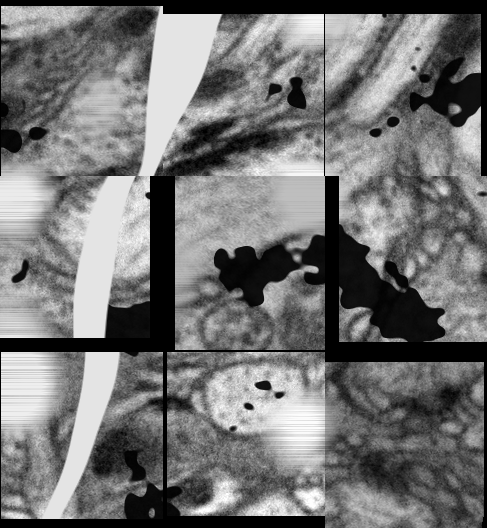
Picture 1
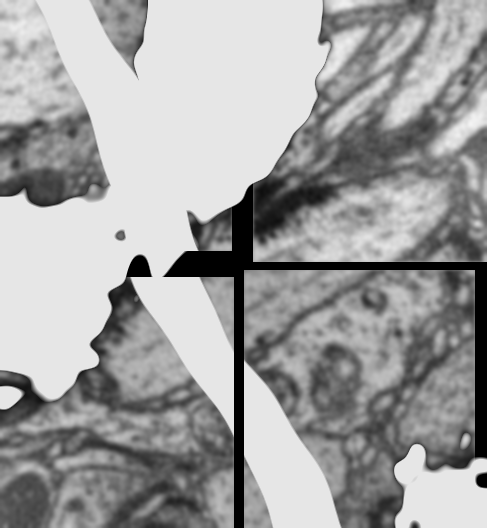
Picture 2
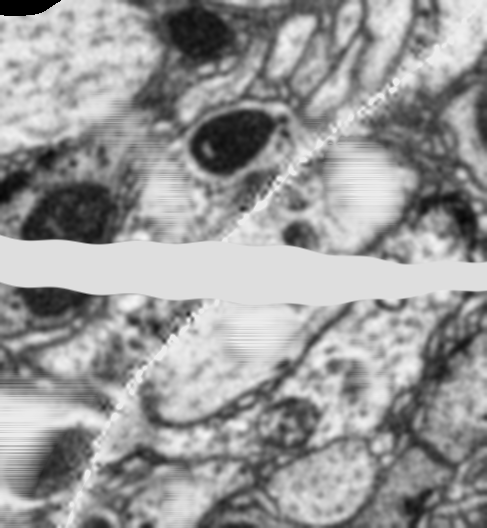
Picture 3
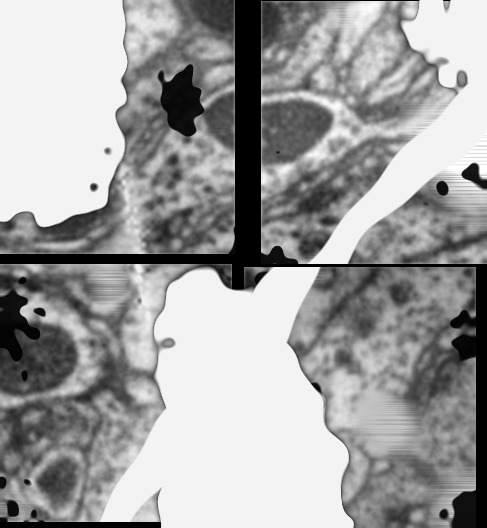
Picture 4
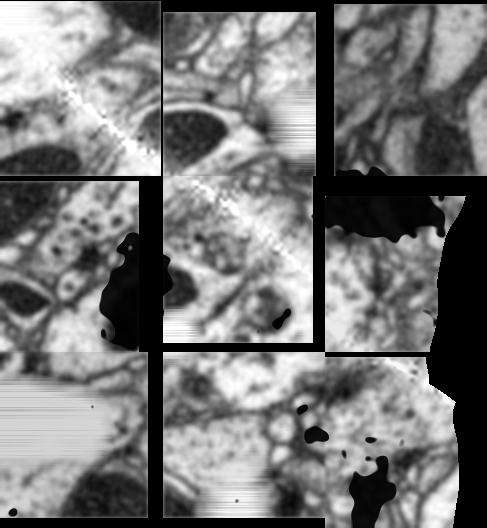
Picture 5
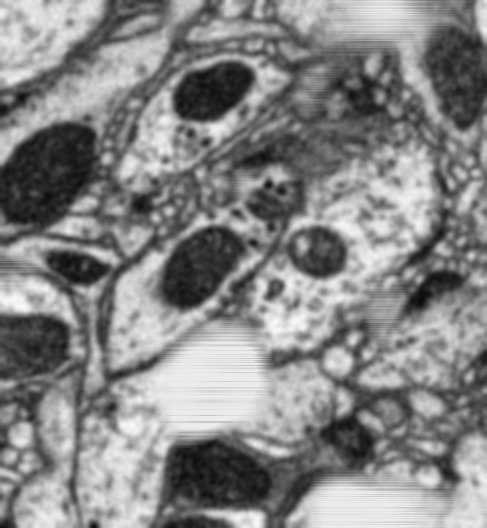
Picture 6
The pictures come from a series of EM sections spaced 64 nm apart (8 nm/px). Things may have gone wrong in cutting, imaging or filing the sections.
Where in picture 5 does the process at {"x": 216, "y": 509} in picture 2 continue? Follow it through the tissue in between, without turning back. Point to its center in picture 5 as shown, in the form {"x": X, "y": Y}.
{"x": 224, "y": 457}

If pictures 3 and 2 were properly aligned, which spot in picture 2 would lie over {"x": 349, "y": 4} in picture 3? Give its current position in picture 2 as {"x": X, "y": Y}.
{"x": 419, "y": 6}

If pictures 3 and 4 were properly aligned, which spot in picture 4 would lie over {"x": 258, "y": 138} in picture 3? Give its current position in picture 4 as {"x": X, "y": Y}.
{"x": 309, "y": 132}

